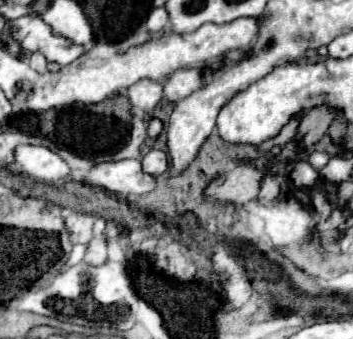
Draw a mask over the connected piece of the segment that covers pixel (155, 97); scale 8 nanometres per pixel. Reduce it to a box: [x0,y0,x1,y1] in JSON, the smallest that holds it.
[126,78,162,112]

